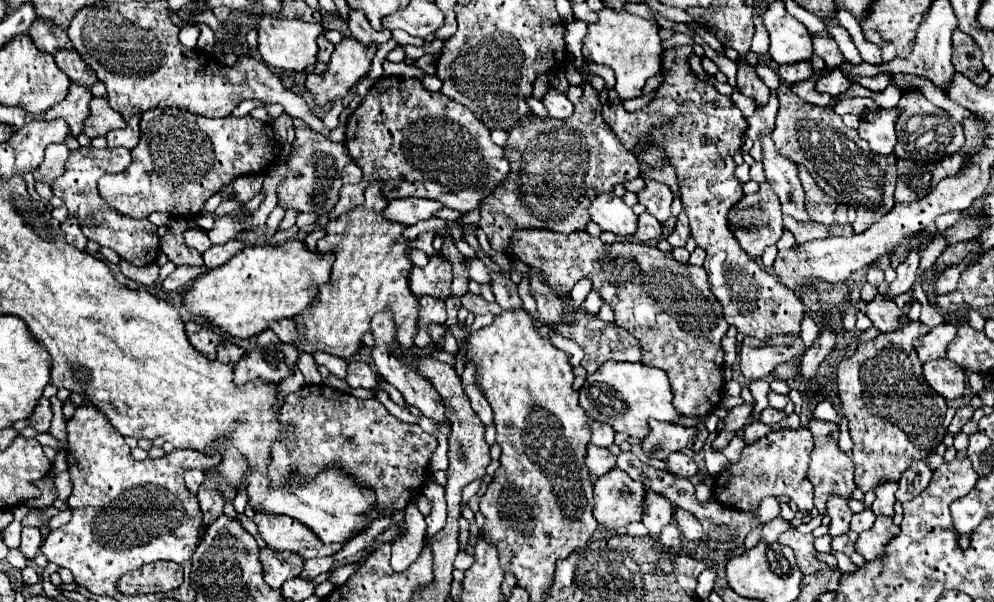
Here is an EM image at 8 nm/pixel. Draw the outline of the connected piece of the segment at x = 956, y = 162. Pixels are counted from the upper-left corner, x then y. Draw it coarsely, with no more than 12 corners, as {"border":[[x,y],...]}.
{"border":[[960,152],[936,164],[898,160],[896,202],[924,198],[956,176]]}

